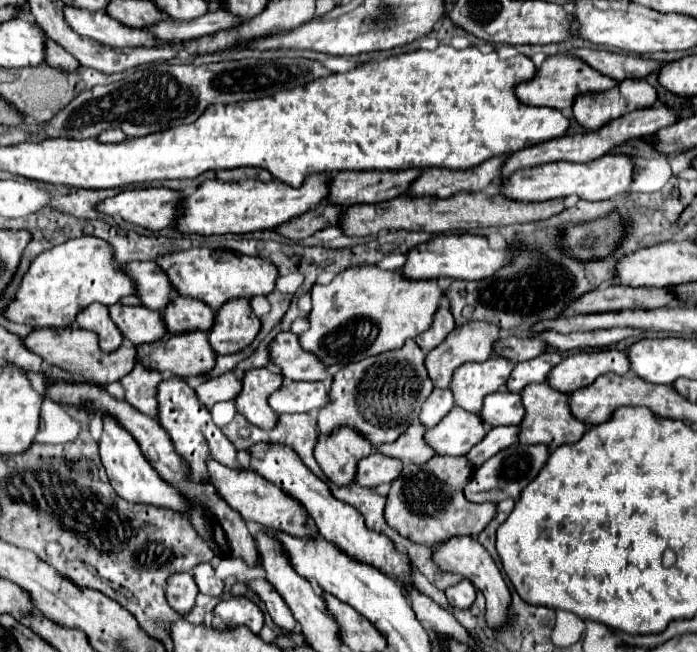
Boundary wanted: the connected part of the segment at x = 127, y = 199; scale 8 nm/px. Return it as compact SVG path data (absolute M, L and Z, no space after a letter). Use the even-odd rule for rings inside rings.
M133 188L101 200L95 210L105 216L119 216L145 230L157 232L171 226L177 218L179 198L181 192L167 188Z

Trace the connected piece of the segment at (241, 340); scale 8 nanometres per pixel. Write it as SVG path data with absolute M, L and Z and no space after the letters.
M233 298L215 312L215 322L207 332L209 344L217 354L233 354L253 342L259 332L259 318L251 312L245 298Z

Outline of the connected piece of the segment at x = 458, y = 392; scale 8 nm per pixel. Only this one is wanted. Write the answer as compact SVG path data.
M489 358L485 362L467 362L459 366L451 380L455 406L477 414L483 406L483 396L497 392L509 378L513 364L505 358Z

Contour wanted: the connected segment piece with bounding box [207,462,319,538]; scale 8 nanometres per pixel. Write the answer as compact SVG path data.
M207 462L211 470L211 478L215 478L215 488L221 492L223 500L237 510L245 522L257 522L265 528L275 528L299 538L317 538L319 530L311 522L311 516L307 516L307 510L299 500L283 492L283 488L267 482L263 476L255 474L253 470L231 470L219 462Z

